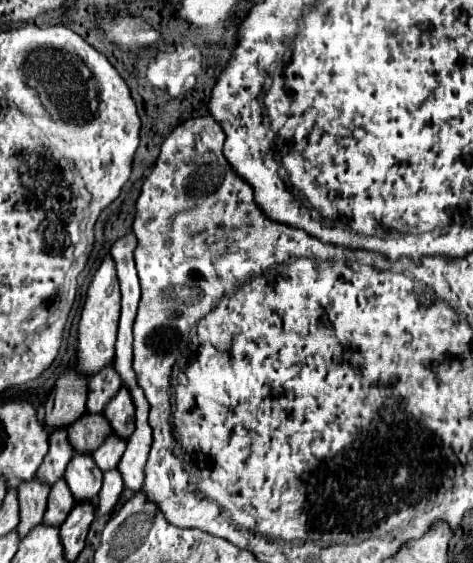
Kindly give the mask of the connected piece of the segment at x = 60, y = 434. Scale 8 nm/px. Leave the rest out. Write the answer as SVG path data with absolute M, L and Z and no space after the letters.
M58 427L54 433L50 433L50 451L42 461L42 467L38 467L36 477L50 485L56 483L64 475L72 455L74 455L74 447L68 441L68 431L64 427Z

